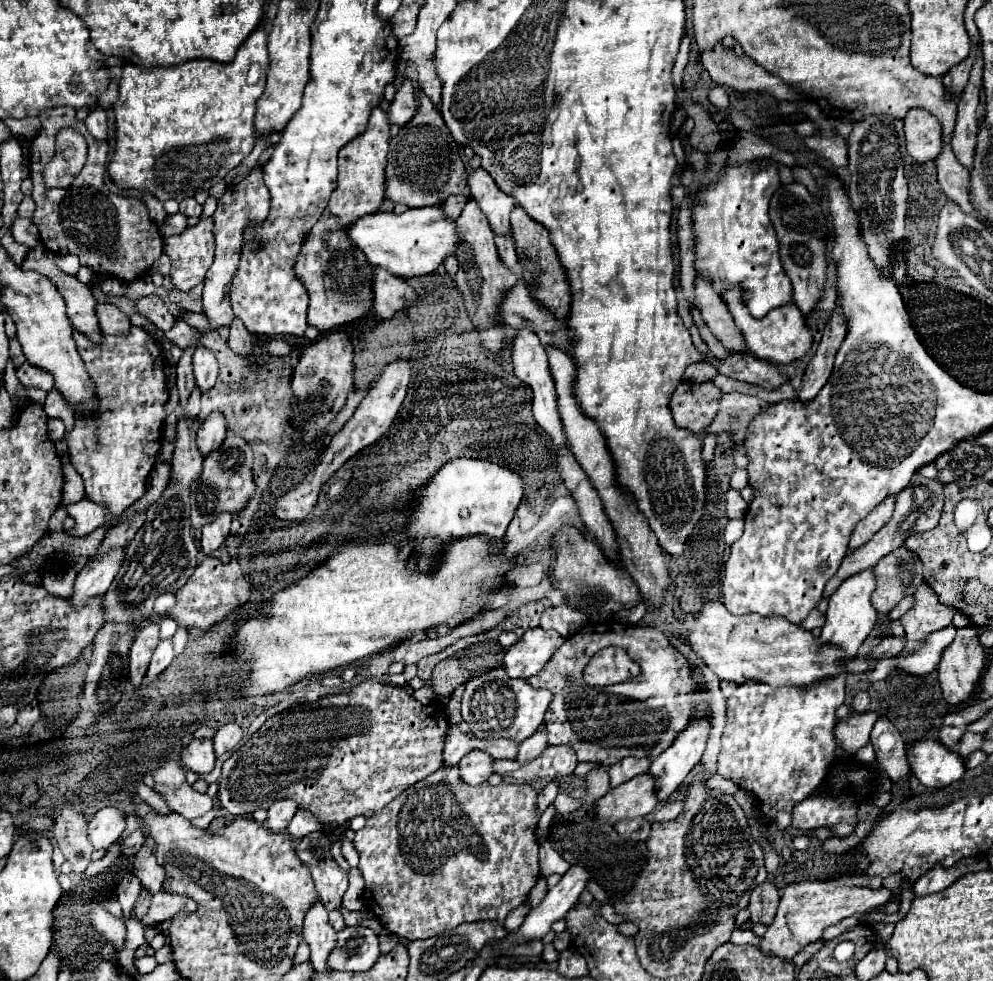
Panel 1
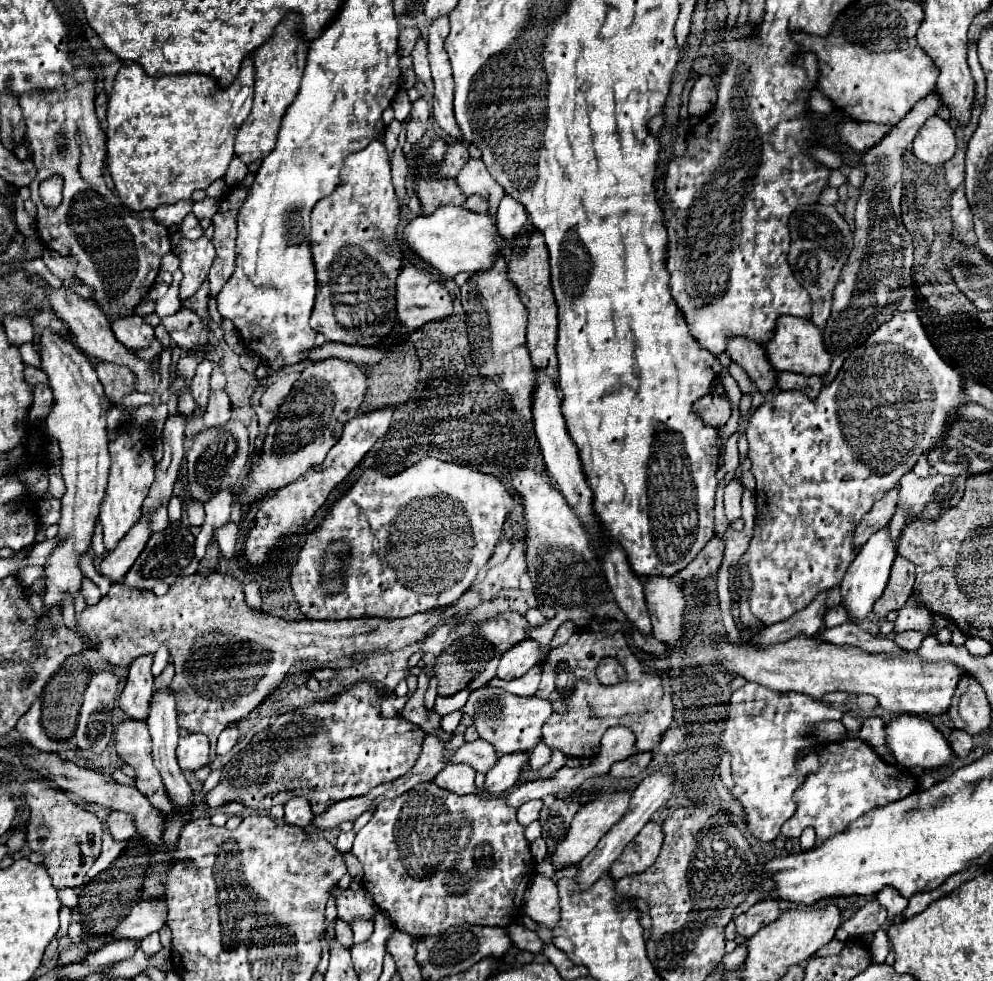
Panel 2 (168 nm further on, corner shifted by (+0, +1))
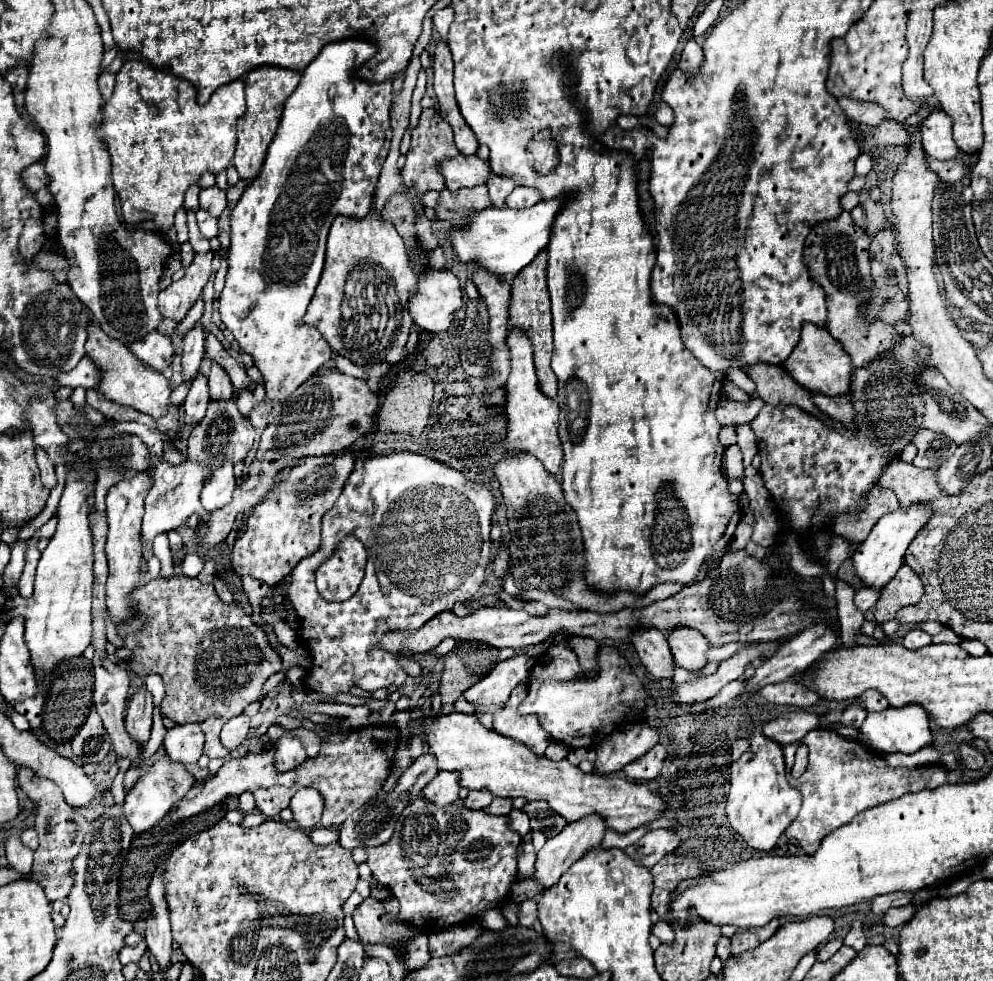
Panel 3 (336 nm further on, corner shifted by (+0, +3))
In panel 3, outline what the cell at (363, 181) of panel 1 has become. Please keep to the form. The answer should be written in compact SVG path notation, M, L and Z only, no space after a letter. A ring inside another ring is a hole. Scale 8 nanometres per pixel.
M370 209L370 213L362 221L338 215L328 235L324 271L304 321L318 327L332 351L350 359L354 365L398 365L406 359L406 341L414 323L408 313L410 293L414 293L414 289L418 289L418 275L410 267L404 241L392 223L384 221L374 209Z

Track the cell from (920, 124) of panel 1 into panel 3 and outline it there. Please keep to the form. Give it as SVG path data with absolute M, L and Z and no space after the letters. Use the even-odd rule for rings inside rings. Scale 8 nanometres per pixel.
M934 111L922 125L924 151L932 159L954 159L958 147L952 139L952 121L944 111Z

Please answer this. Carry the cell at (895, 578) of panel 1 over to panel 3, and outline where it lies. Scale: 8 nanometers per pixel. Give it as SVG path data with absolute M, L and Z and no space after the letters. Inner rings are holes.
M902 565L896 577L886 585L886 589L882 589L880 601L874 607L876 621L886 623L894 619L898 609L918 603L922 593L924 593L924 587L920 577L912 569L908 569L908 565Z

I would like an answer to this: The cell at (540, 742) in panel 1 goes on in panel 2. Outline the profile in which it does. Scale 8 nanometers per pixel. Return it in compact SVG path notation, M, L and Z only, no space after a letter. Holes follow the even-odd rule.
M522 751L502 755L498 759L496 767L486 773L486 787L484 789L492 791L492 793L504 793L510 787L514 787L520 771L528 763L528 759L530 759L530 753L522 753Z

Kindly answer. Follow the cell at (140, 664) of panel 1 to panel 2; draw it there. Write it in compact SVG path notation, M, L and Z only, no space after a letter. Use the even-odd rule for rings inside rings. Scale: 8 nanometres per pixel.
M142 655L130 665L126 687L120 695L120 709L130 719L146 719L148 705L154 693L154 675L150 673L152 655Z

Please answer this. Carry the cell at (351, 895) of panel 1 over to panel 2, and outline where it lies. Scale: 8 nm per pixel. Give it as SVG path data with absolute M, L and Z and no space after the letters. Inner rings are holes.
M354 919L354 923L352 923L354 943L362 943L362 941L366 941L366 939L370 937L372 929L374 929L372 919Z

